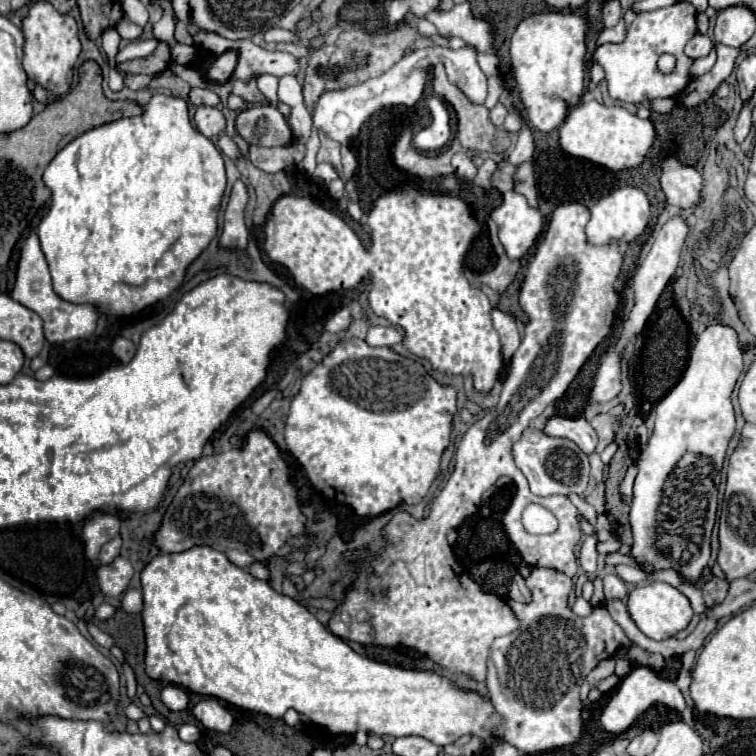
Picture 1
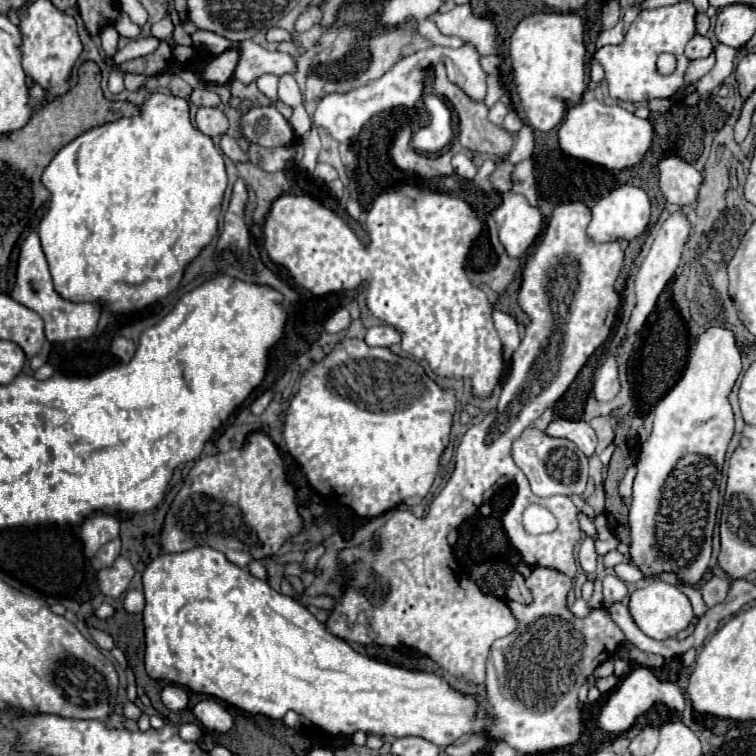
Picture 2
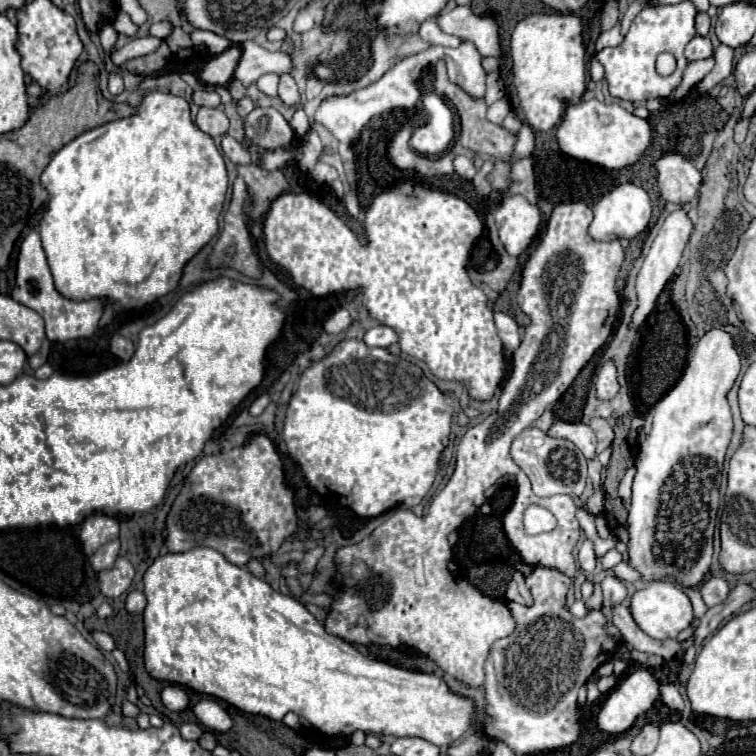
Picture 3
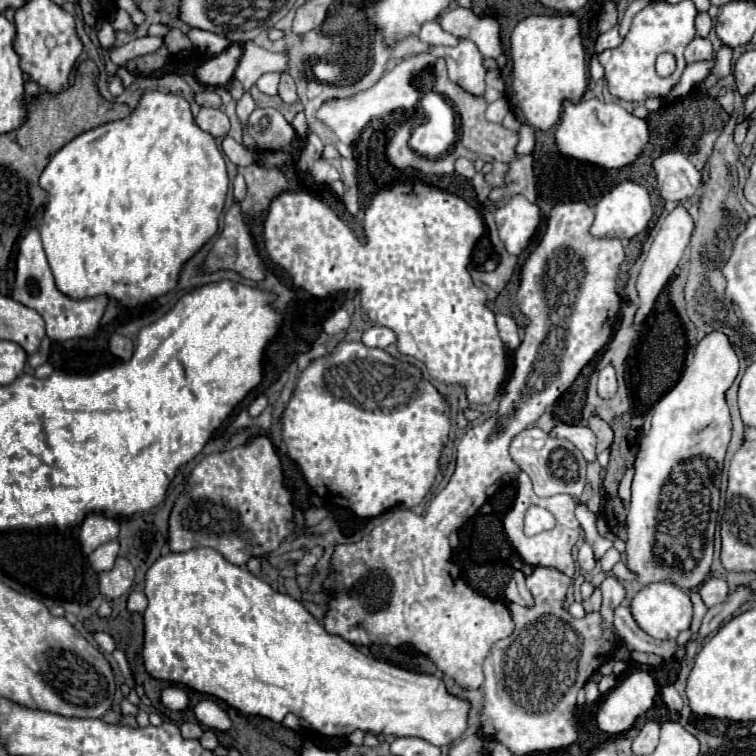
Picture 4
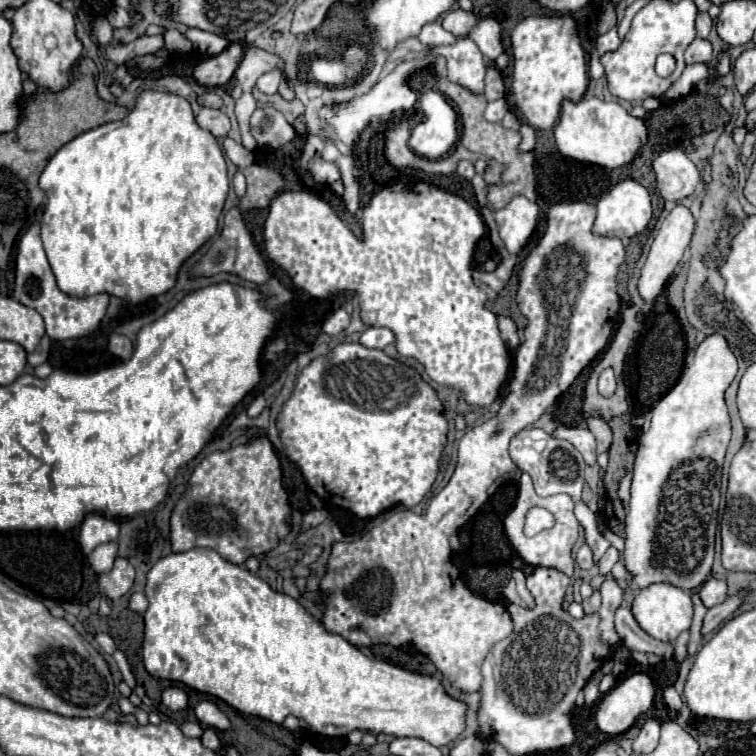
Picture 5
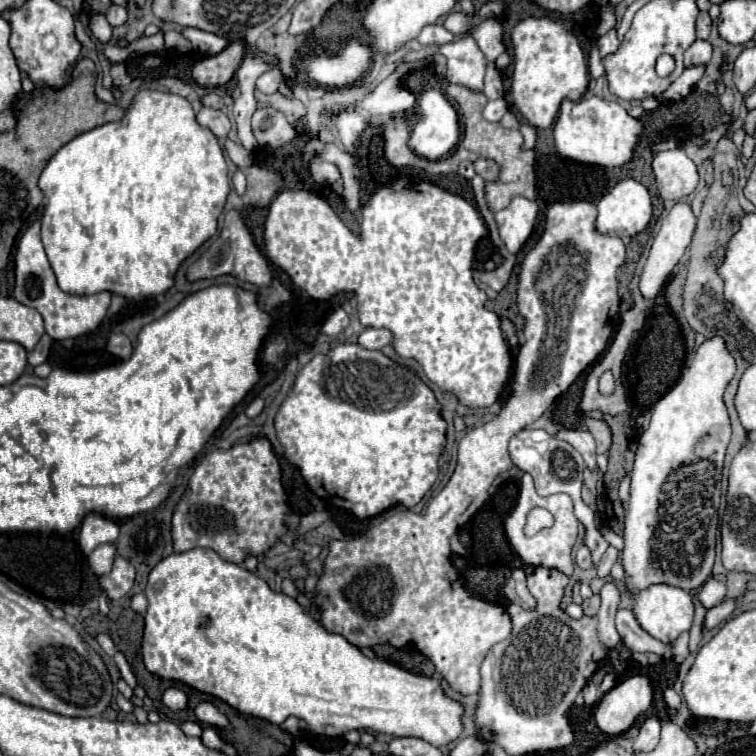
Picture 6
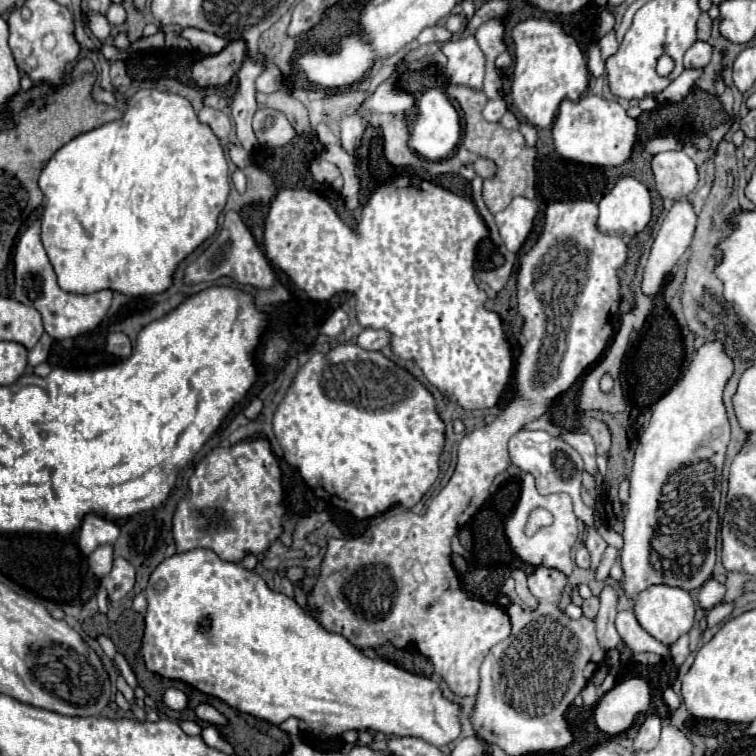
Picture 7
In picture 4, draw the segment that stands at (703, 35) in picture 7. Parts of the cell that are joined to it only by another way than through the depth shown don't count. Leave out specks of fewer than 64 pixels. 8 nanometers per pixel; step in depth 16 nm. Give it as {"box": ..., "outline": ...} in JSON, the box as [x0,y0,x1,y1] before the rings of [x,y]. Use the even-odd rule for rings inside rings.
{"box":[696,12,712,38],"outline":[[[700,12],[700,14],[696,16],[696,30],[698,30],[698,36],[706,38],[708,32],[710,32],[710,26],[712,26],[712,22],[710,22],[708,12]]]}

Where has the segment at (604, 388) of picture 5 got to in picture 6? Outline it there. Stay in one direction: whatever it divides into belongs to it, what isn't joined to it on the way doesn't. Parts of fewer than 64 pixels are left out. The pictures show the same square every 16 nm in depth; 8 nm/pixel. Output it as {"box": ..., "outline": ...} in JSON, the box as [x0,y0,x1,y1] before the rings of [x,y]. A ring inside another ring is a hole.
{"box":[600,370,614,396],"outline":[[[606,370],[602,376],[600,376],[600,394],[604,394],[604,396],[610,396],[612,392],[614,392],[614,376],[612,376],[612,372],[610,370]]]}

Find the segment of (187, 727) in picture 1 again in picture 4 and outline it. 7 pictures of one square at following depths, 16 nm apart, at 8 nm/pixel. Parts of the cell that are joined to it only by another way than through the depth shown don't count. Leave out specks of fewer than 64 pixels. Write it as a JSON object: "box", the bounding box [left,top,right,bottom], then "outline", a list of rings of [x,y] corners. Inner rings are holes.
{"box":[180,722,204,739],"outline":[[[187,722],[180,726],[182,735],[187,739],[200,739],[204,733],[202,727],[198,723]]]}

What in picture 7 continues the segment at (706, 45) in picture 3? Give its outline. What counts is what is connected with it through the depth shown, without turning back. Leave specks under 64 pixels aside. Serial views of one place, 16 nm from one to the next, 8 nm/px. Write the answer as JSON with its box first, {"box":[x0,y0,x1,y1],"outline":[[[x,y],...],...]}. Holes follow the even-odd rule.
{"box":[684,40,712,68],"outline":[[[696,40],[684,54],[684,66],[686,68],[700,68],[710,62],[712,56],[712,46],[708,42]]]}

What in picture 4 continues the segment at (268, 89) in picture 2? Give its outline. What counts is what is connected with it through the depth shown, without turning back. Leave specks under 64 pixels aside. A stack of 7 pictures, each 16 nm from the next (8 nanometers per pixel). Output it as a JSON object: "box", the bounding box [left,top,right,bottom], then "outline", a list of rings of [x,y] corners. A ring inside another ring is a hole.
{"box":[256,74,280,96],"outline":[[[264,74],[258,78],[256,86],[260,88],[260,92],[268,94],[268,96],[276,96],[278,93],[278,82],[280,82],[280,74]]]}

